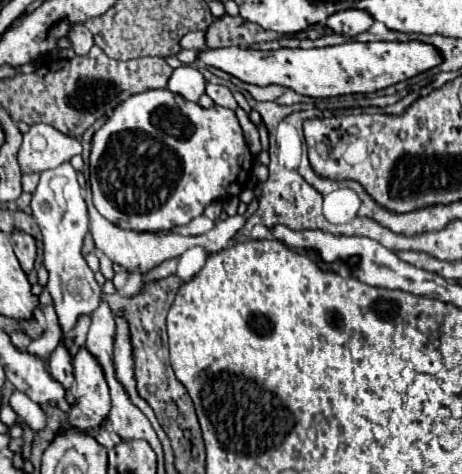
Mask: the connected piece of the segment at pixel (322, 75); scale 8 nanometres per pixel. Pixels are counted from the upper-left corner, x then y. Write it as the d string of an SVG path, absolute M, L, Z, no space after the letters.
M349 41L335 47L323 47L323 49L279 49L279 51L255 51L255 49L239 49L239 47L227 47L227 49L209 49L199 55L199 61L209 67L217 67L225 73L235 75L237 79L253 85L283 85L293 89L299 95L307 97L337 97L337 95L349 95L349 93L373 93L379 89L385 89L389 85L395 85L399 81L411 79L419 73L425 73L443 61L431 45L423 45L423 41L381 41L381 43L359 43Z

